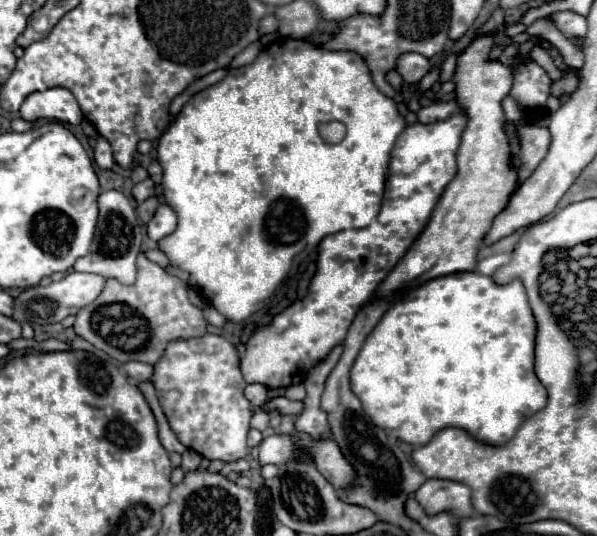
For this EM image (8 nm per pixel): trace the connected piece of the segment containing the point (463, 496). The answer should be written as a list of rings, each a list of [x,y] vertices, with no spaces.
[[[426,480],[426,484],[416,492],[414,496],[418,500],[418,504],[424,508],[424,512],[428,516],[436,516],[436,514],[450,514],[450,516],[458,516],[458,518],[468,518],[472,516],[474,508],[470,502],[470,488],[460,484],[460,482],[450,482],[450,480]]]

